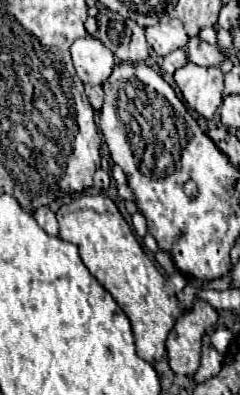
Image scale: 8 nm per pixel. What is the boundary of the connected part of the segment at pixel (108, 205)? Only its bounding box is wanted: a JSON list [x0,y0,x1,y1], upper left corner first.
[56,194,182,362]

